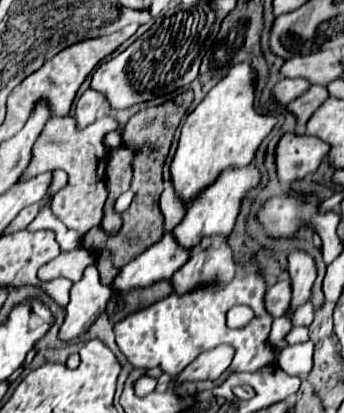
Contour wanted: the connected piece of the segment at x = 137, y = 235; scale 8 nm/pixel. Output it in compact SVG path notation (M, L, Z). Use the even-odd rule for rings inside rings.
M188 90L188 92L184 92L172 100L166 100L160 106L144 108L128 120L128 124L122 132L124 144L136 146L136 166L134 166L134 180L132 180L132 190L136 192L136 198L134 198L132 206L122 214L124 224L122 224L120 234L108 236L102 228L94 228L86 234L86 244L84 244L86 248L90 248L94 252L100 250L102 246L108 246L114 252L114 266L116 268L122 268L124 264L128 264L130 260L134 260L146 248L150 248L154 242L160 240L160 234L164 228L164 218L162 218L160 208L158 208L158 200L160 200L160 194L164 190L162 168L164 168L164 162L166 162L166 156L170 150L174 132L176 132L182 116L184 116L184 112L188 110L190 102L192 102L192 92Z

